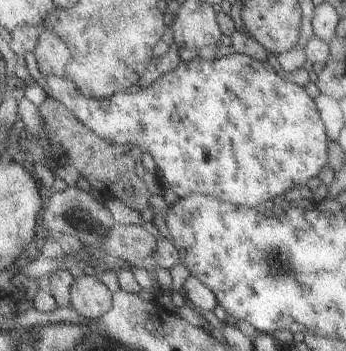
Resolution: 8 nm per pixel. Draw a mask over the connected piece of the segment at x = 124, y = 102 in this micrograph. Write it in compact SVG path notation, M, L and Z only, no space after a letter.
M24 51L22 55L31 81L38 83L43 88L46 96L56 99L61 105L64 105L75 116L75 119L83 123L83 126L87 127L89 131L92 131L97 137L100 137L103 141L109 142L110 144L127 143L130 148L134 146L138 147L141 153L148 152L153 158L154 167L158 172L158 176L165 186L172 189L176 197L187 195L187 193L199 192L203 195L215 196L217 199L221 199L221 201L229 201L229 203L233 203L233 205L255 207L257 203L267 201L267 199L273 199L273 197L285 193L285 191L291 189L291 187L305 185L305 181L307 181L309 177L317 176L319 171L328 165L327 146L330 141L326 135L317 108L315 107L314 99L307 95L305 90L303 90L303 86L298 86L295 83L291 83L291 81L285 81L285 79L281 79L279 75L275 75L275 71L273 71L273 68L269 66L266 61L251 59L251 57L247 57L235 51L231 55L212 60L204 60L196 56L190 61L181 60L177 67L174 67L171 71L163 75L155 76L150 84L139 87L139 90L135 93L119 92L106 98L93 98L83 97L72 81L59 81L55 77L41 75L37 69L32 51Z

